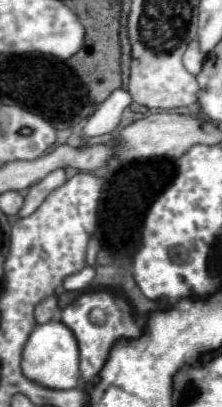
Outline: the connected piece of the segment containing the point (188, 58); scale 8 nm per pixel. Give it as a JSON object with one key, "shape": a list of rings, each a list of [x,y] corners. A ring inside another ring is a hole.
{"shape":[[[197,41],[189,43],[189,47],[187,47],[185,55],[183,55],[183,65],[185,65],[185,69],[187,69],[189,73],[197,75],[197,73],[201,71],[201,67],[203,67],[203,59],[205,59],[205,55],[199,51]]]}

